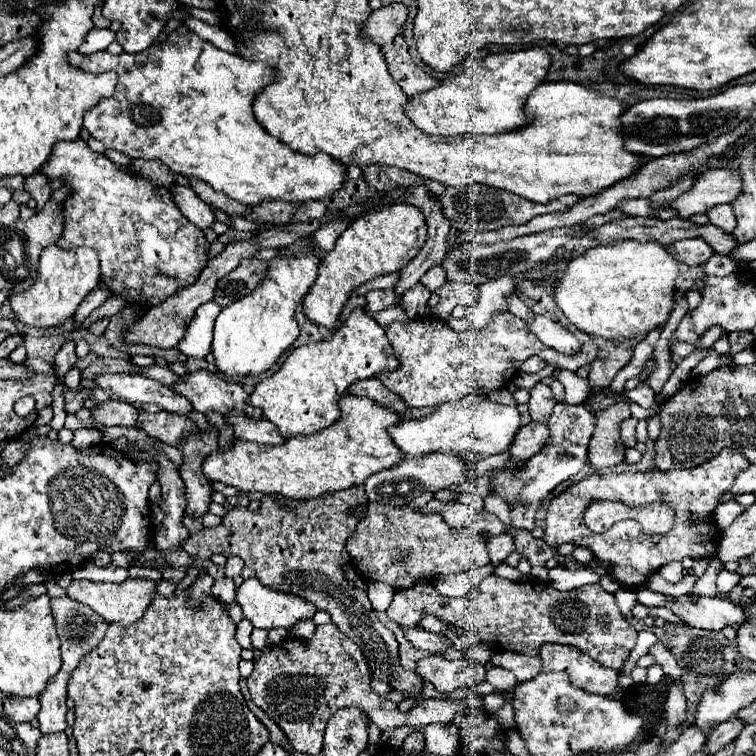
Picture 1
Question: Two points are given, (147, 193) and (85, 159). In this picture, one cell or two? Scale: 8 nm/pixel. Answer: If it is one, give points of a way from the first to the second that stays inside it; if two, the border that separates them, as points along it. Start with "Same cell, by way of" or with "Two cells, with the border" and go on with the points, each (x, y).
Same cell, by way of (106, 184)

